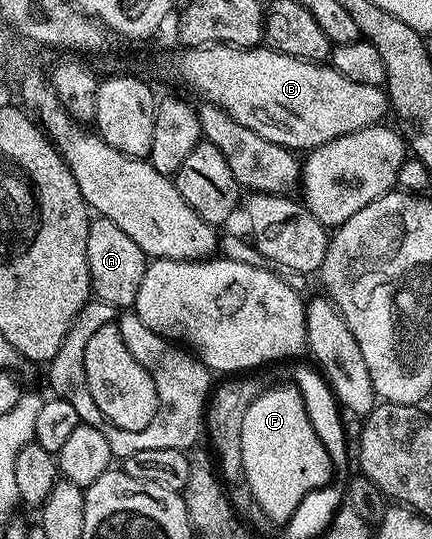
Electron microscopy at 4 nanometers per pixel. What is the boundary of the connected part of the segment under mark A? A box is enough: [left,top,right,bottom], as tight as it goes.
[87,217,149,309]

